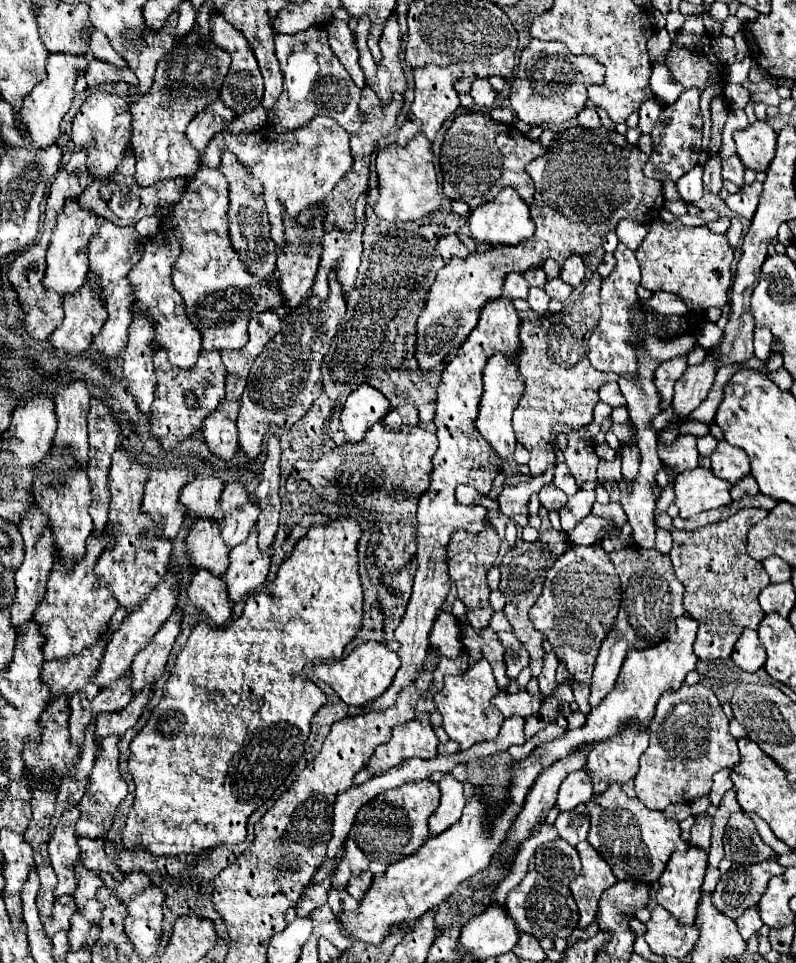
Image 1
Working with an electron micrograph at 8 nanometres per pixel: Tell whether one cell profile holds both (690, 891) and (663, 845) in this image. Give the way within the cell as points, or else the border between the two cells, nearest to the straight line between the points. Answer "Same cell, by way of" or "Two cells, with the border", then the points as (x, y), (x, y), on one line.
Two cells, with the border (657, 884), (671, 856), (675, 852), (686, 852), (689, 846)

